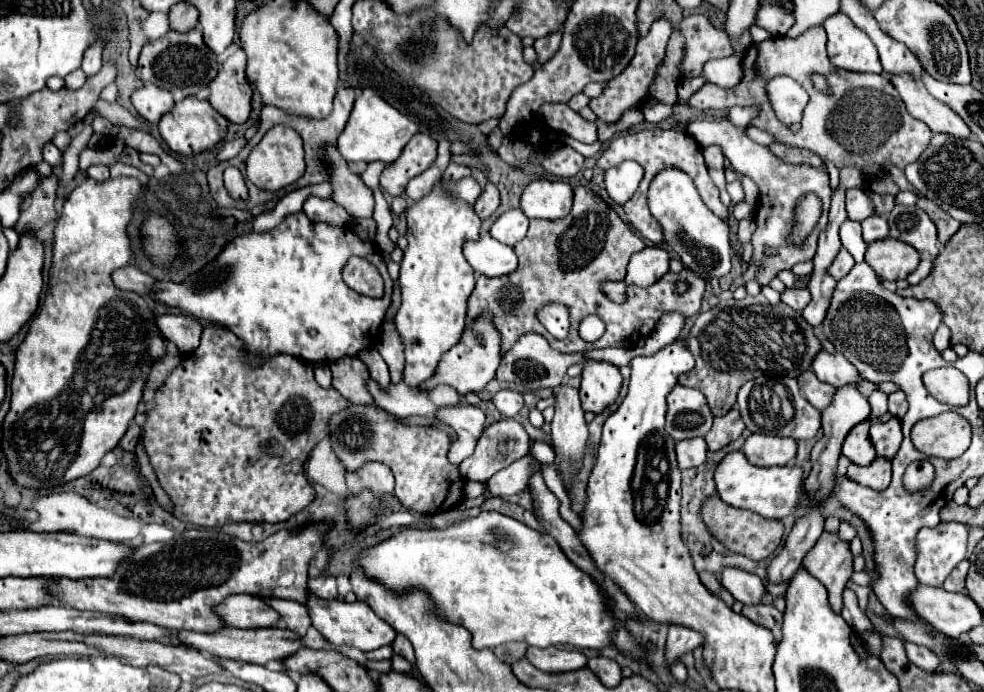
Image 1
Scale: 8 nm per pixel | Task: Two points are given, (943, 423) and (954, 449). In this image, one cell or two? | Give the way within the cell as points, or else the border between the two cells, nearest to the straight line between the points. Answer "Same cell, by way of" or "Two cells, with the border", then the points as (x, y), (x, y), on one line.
Same cell, by way of (951, 436)

